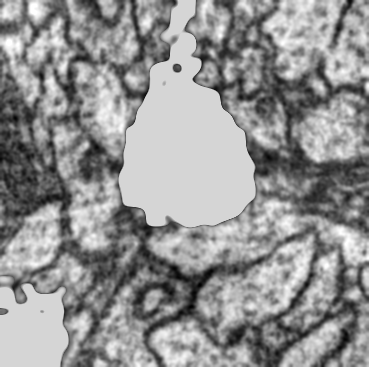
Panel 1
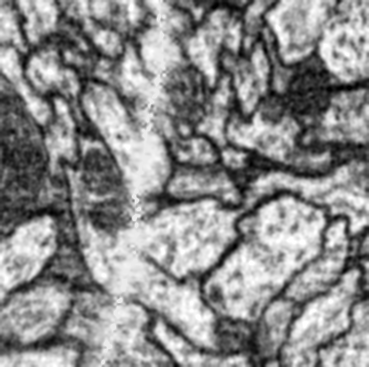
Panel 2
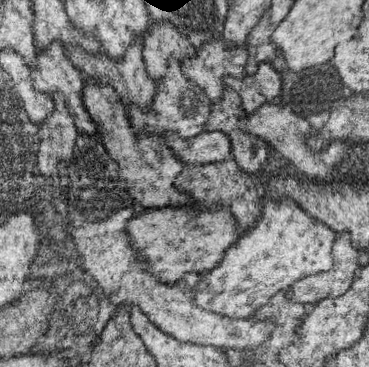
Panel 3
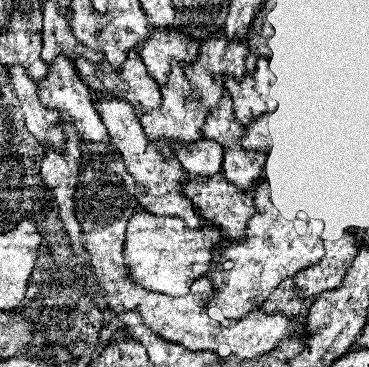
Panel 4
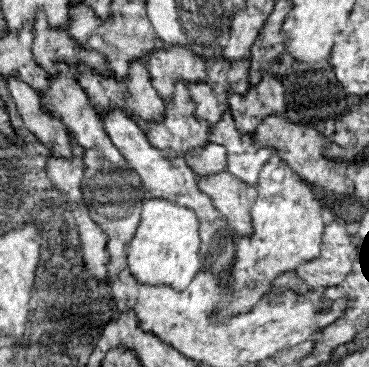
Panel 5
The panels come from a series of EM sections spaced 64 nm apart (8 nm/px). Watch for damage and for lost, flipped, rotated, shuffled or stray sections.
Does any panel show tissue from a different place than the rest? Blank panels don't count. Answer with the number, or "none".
none

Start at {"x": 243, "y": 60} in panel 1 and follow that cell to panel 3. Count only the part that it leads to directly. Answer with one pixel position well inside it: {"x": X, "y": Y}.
{"x": 261, "y": 88}

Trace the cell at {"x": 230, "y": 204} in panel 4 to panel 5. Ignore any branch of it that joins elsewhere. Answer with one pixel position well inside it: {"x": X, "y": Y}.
{"x": 233, "y": 199}

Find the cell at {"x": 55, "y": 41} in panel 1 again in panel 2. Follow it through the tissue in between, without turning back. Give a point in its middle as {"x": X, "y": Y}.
{"x": 47, "y": 72}

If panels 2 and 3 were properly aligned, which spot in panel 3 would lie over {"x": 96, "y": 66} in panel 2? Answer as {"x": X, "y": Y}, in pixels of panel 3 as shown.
{"x": 97, "y": 57}

